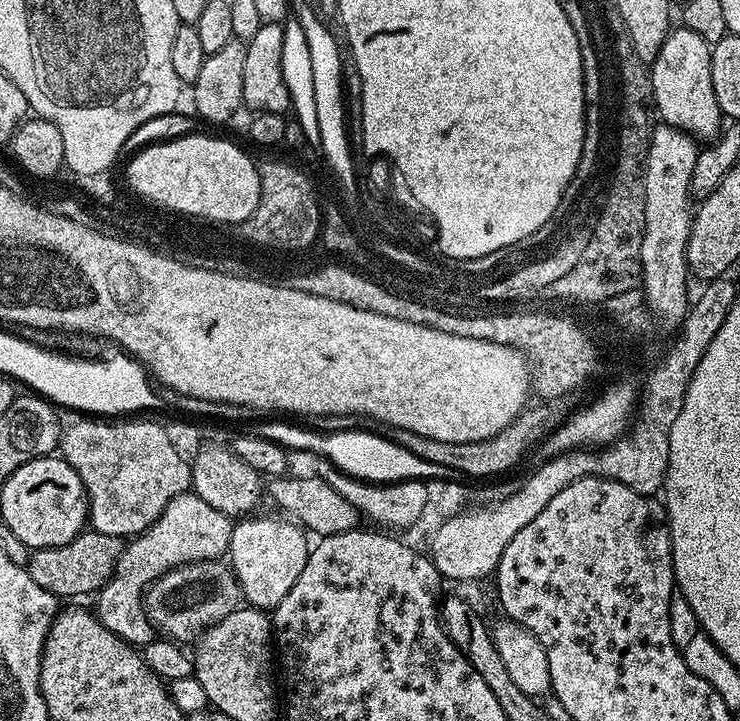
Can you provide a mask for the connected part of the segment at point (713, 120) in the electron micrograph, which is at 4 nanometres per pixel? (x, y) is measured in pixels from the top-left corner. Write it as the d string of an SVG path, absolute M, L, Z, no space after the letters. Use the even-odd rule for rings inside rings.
M677 26L677 28L673 27L669 31L666 42L662 42L662 50L658 50L658 58L652 61L650 65L653 98L659 119L670 125L671 128L682 130L697 142L715 141L722 131L722 117L718 98L714 98L714 82L710 78L711 57L712 50L707 41L702 39L694 30Z

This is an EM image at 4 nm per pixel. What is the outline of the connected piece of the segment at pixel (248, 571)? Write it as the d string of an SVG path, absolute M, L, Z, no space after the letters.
M252 514L232 525L232 537L228 552L230 567L240 583L241 597L253 609L275 610L278 602L290 594L290 586L298 582L302 568L306 566L310 551L305 529L288 518Z

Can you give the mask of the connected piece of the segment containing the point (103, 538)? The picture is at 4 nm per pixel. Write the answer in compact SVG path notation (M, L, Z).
M85 530L66 546L50 546L37 548L28 557L26 565L30 578L57 598L64 596L88 596L99 592L101 586L114 574L114 566L118 562L125 541L119 536L102 534Z

